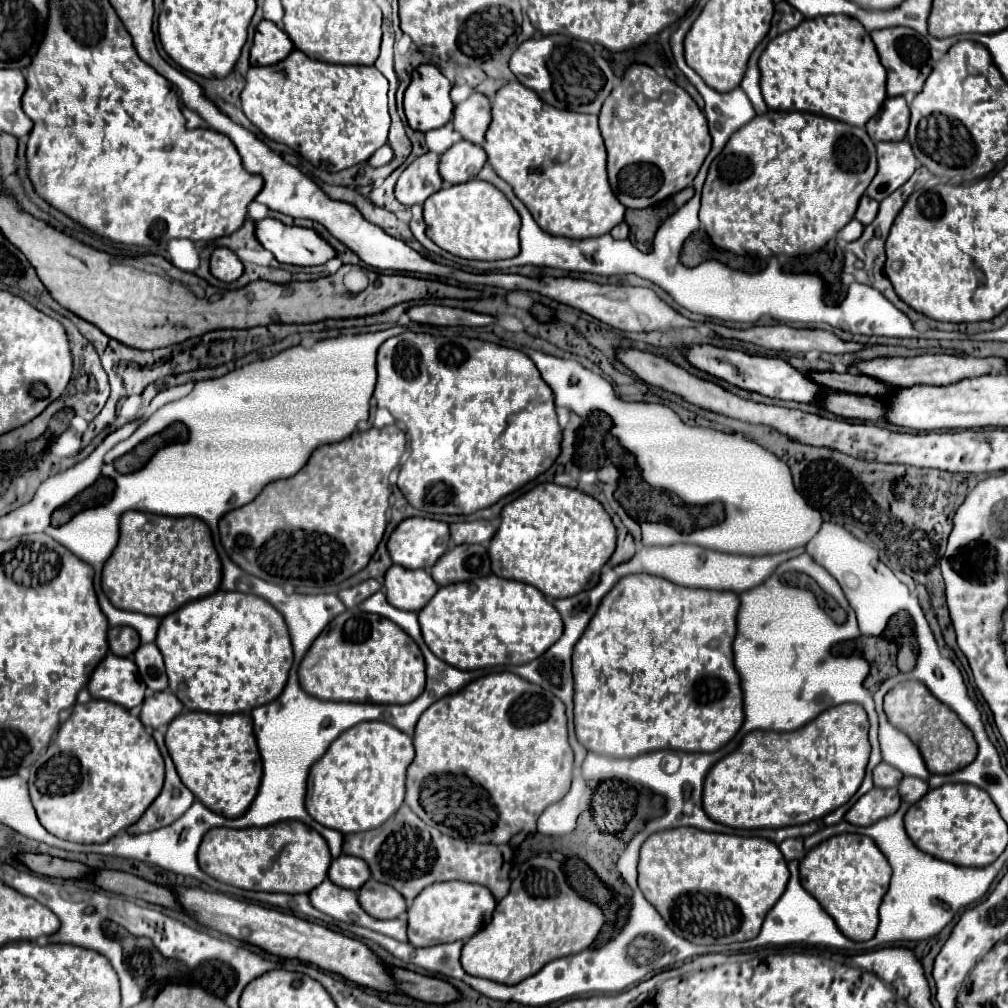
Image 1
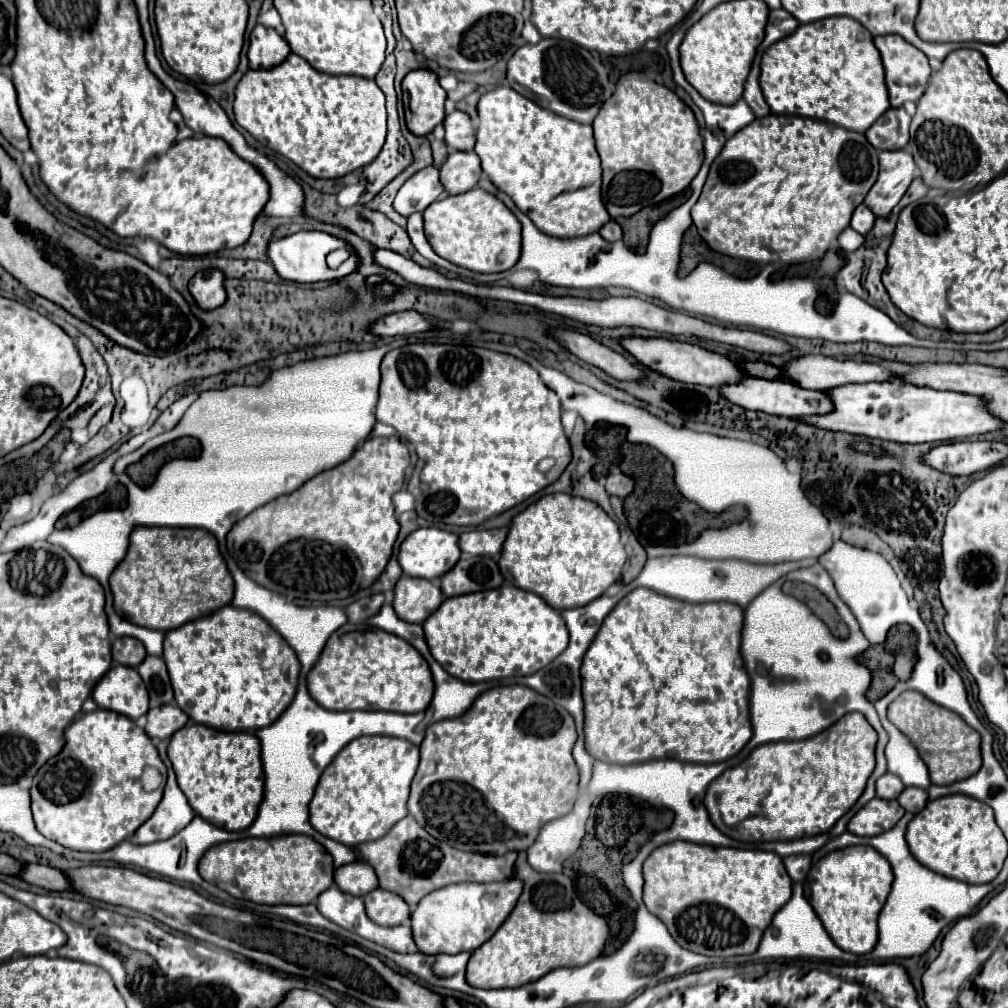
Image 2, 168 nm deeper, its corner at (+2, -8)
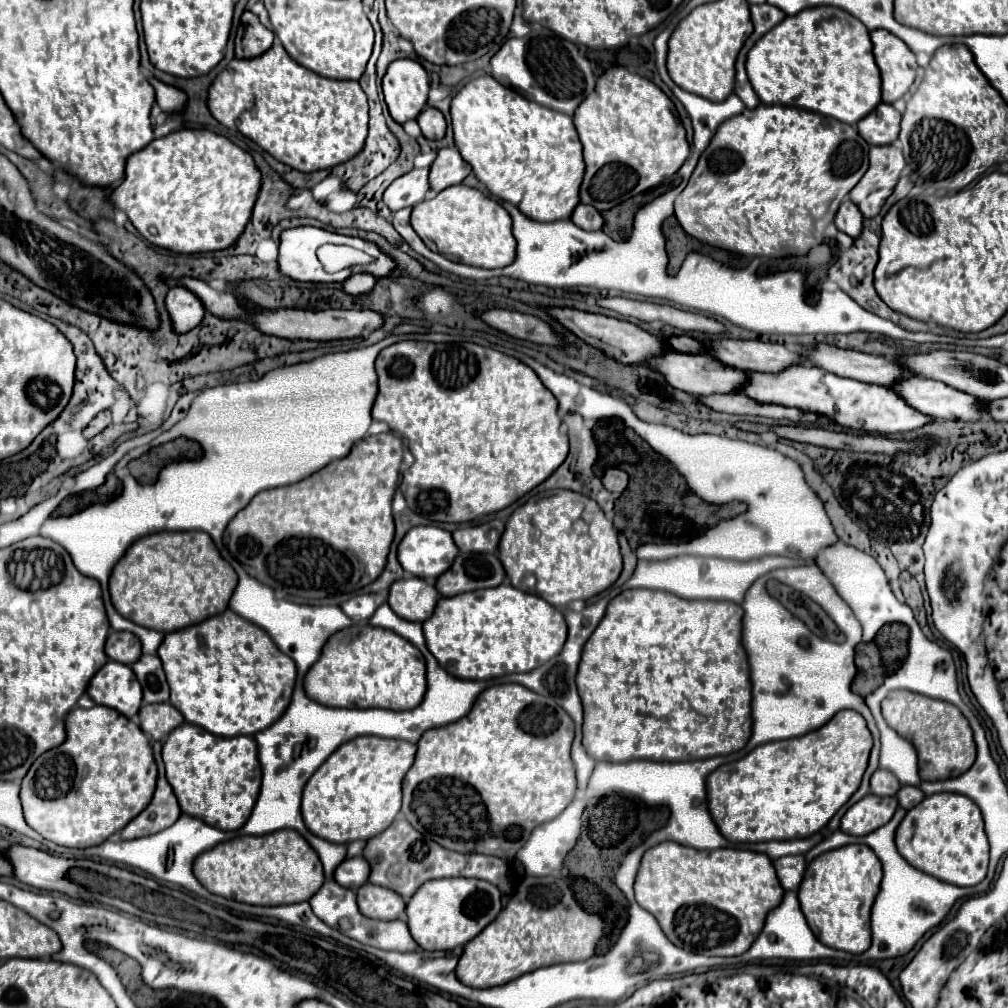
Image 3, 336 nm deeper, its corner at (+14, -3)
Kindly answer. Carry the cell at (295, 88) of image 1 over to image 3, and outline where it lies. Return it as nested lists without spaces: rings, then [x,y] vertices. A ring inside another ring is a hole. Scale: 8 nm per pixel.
[[[278,38],[274,40],[272,48],[258,58],[234,58],[226,64],[226,68],[208,88],[208,110],[220,124],[242,132],[276,160],[300,172],[314,172],[342,164],[362,150],[362,144],[368,136],[368,100],[360,84],[320,78],[318,74],[294,62]]]

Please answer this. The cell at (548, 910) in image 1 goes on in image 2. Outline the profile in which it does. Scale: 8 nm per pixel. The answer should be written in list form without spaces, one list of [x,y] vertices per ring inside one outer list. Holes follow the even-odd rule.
[[[526,859],[516,861],[516,877],[524,883],[524,891],[504,921],[504,925],[476,951],[472,951],[472,957],[468,961],[466,969],[466,981],[472,987],[482,989],[500,989],[500,987],[522,987],[526,983],[532,983],[546,975],[548,971],[556,967],[576,967],[590,963],[596,959],[604,943],[608,939],[608,925],[598,917],[594,911],[590,911],[572,891],[572,881],[564,873],[540,873],[528,865]]]

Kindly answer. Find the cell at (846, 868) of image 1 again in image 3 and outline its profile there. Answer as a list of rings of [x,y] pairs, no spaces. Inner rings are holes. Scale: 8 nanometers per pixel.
[[[850,844],[830,850],[808,864],[806,876],[798,890],[798,900],[808,926],[816,938],[836,950],[862,954],[870,948],[870,908],[880,890],[882,864],[872,848]]]

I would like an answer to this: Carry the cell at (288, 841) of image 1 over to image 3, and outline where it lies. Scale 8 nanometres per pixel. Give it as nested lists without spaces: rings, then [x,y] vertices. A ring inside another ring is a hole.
[[[278,830],[266,836],[240,836],[222,842],[196,858],[194,874],[208,892],[256,906],[306,902],[324,884],[318,854],[296,830]]]

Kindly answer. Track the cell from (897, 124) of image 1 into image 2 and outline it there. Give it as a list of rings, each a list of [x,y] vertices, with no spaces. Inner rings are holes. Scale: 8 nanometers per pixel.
[[[890,107],[868,131],[866,137],[876,149],[902,149],[908,139],[910,127],[910,115],[904,111],[904,107]]]

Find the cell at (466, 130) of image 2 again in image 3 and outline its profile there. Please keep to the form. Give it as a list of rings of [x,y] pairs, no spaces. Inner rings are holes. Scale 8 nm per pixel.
[[[426,106],[420,112],[420,116],[416,118],[416,122],[418,122],[424,138],[428,138],[428,140],[440,140],[446,134],[446,120],[444,120],[444,116],[442,116],[440,110],[436,110],[432,106]]]

